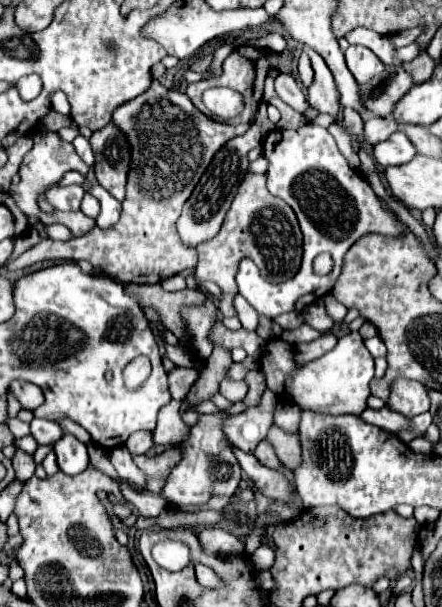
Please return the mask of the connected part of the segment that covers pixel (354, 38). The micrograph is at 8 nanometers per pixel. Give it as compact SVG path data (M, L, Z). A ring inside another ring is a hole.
M357 27L353 31L349 31L345 35L345 39L351 43L351 45L363 45L367 49L371 49L385 65L393 65L393 53L395 53L395 47L391 45L389 37L385 35L379 35L371 29L363 29L363 27Z

